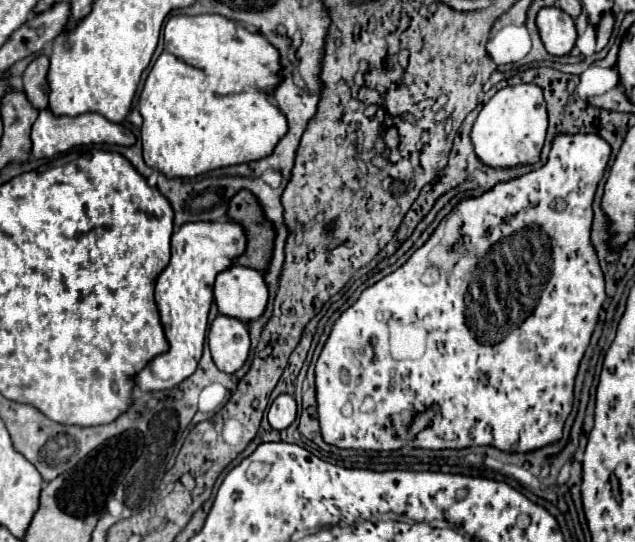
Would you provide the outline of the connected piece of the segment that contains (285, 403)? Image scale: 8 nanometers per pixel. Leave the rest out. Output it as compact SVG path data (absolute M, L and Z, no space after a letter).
M280 395L274 399L274 403L270 405L270 411L268 411L268 421L274 429L282 431L286 429L294 419L296 419L296 401L292 395Z

